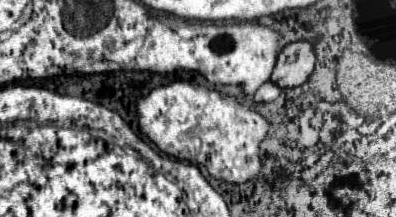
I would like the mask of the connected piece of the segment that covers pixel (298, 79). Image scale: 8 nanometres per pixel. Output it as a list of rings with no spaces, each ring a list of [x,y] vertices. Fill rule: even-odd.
[[[306,41],[290,43],[278,53],[270,81],[276,83],[280,89],[304,85],[310,73],[314,71],[314,65],[316,65],[316,55],[310,43]]]

